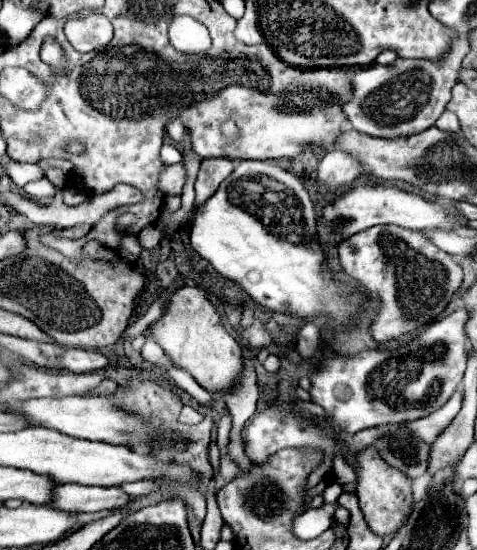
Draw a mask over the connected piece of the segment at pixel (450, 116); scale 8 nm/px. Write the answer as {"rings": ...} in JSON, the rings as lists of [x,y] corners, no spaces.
{"rings":[[[445,110],[445,112],[439,116],[439,120],[435,122],[435,126],[441,128],[441,130],[447,130],[447,132],[459,132],[457,116],[455,116],[453,112],[449,112],[449,110]]]}

